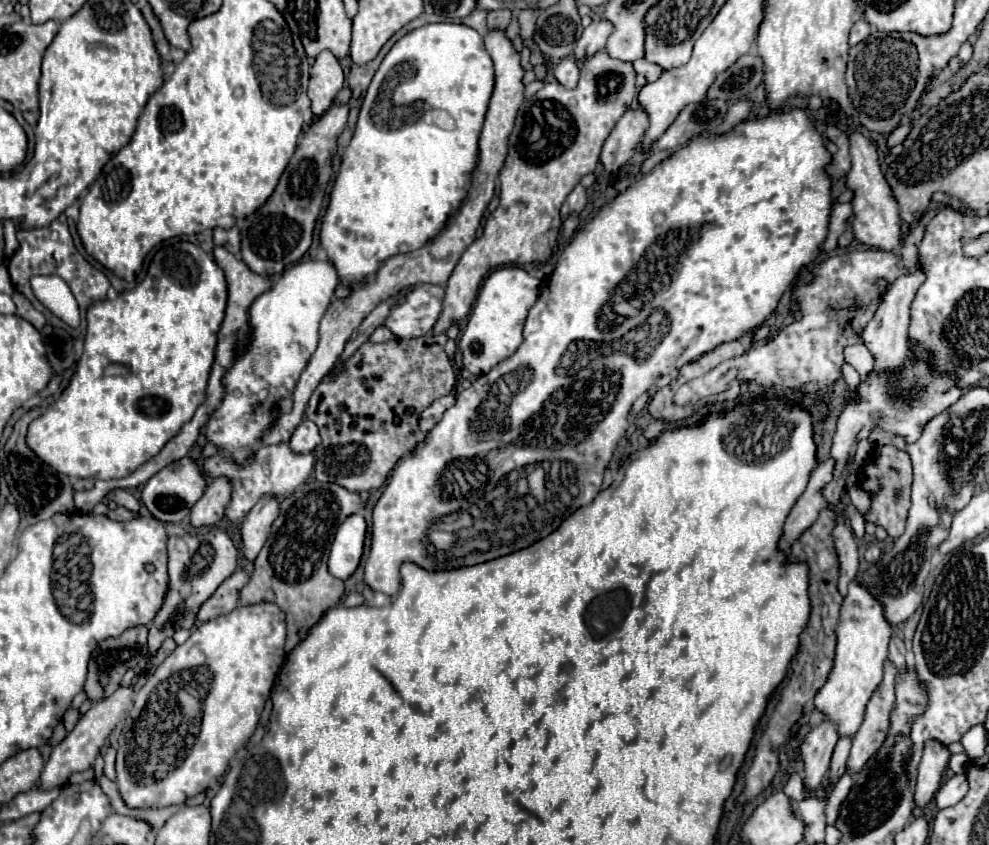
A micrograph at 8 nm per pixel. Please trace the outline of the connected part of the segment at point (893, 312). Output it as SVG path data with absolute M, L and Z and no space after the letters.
M918 268L908 276L898 278L890 290L884 294L882 304L876 316L864 328L864 344L874 356L874 370L876 372L902 372L908 360L908 322L910 322L910 302L914 300L916 290L924 282L924 272Z

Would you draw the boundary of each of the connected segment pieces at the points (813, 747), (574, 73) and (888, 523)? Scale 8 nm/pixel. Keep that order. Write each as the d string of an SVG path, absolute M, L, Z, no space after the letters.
M826 720L818 726L812 726L810 732L804 736L800 744L800 752L804 758L804 790L806 792L814 792L818 786L822 786L836 742L838 742L836 726Z
M564 58L560 60L560 64L554 68L554 76L556 80L564 86L564 88L576 88L578 84L578 64L574 58Z
M882 446L876 450L874 464L864 466L868 480L862 480L862 488L872 498L872 512L864 516L868 522L882 526L890 538L900 538L906 526L906 514L910 508L910 486L912 486L912 464L910 456L904 450L894 446Z

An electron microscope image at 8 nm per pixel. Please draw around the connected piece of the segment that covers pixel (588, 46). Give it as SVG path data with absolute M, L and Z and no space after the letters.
M608 20L592 22L588 28L584 28L580 40L576 42L574 58L576 60L586 60L588 56L594 56L596 52L600 52L604 48L610 32L612 32L612 24Z

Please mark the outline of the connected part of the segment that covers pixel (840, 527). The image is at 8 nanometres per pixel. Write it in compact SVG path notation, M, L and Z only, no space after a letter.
M842 516L836 520L836 526L832 530L832 538L834 538L834 546L838 552L838 560L840 560L838 590L842 596L846 596L846 588L858 572L858 548L854 542L854 532L850 526L846 526Z

